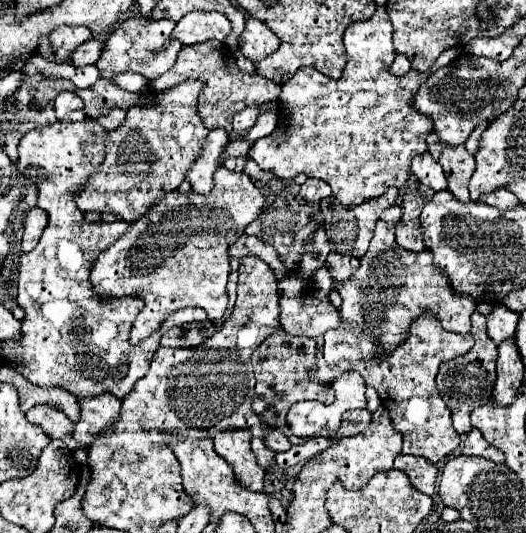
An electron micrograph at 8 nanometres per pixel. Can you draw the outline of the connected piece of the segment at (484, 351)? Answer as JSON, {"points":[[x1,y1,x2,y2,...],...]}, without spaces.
{"points":[[478,312,472,314,472,336,476,340,474,348,470,354,464,354,462,358,454,358,454,362,446,362,440,366,436,384,442,400,446,406,452,410,452,420,454,420,454,430,458,434,468,434,472,430,470,424,470,414,474,408,484,406,494,390,494,380,496,380,496,358,498,358,498,346,490,342,486,334,486,318]]}

